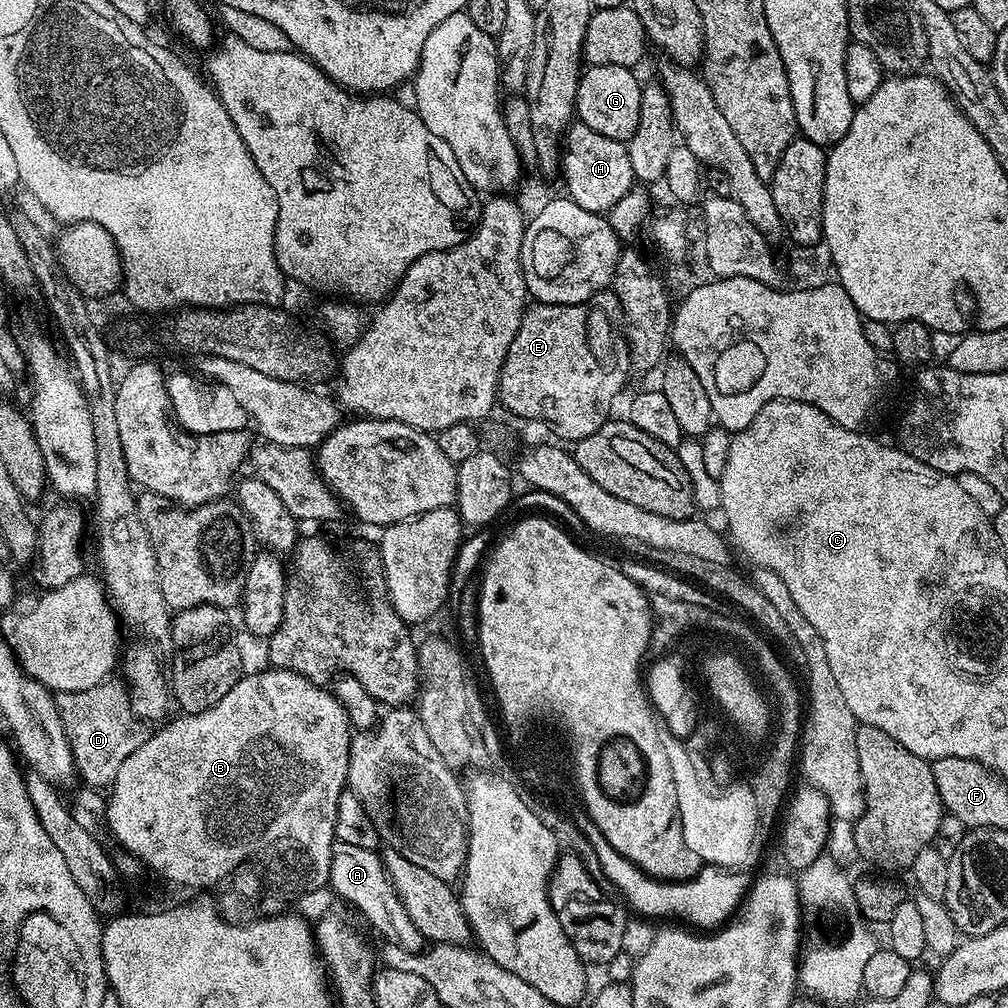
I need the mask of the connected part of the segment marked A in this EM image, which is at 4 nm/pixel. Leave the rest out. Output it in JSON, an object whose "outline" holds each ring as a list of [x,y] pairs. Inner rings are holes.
{"outline":[[[337,842],[332,847],[328,884],[339,899],[341,896],[342,899],[349,900],[368,919],[369,926],[380,932],[381,941],[398,946],[407,952],[418,952],[425,947],[424,936],[418,930],[418,926],[410,922],[410,914],[406,914],[402,898],[398,898],[394,890],[379,851],[362,850],[362,846],[346,846]]]}

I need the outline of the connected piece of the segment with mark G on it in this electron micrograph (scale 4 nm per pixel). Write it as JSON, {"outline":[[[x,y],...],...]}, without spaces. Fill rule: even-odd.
{"outline":[[[588,66],[583,69],[578,94],[576,116],[579,123],[606,134],[606,138],[627,141],[638,130],[638,110],[642,110],[642,80],[631,68],[622,66]]]}

